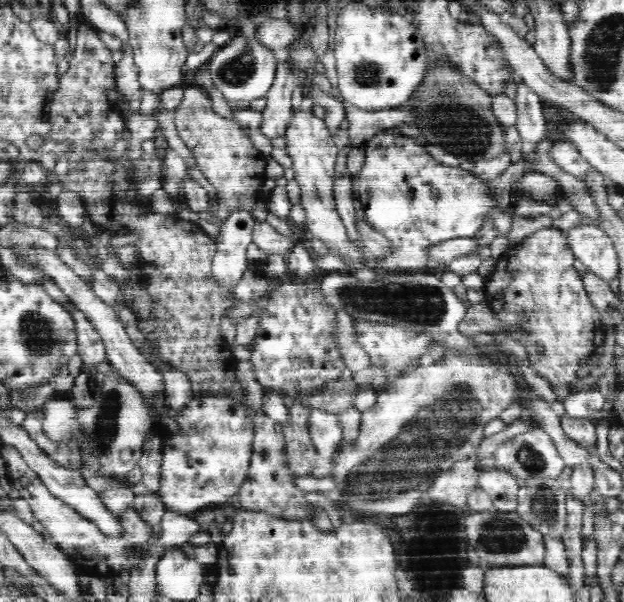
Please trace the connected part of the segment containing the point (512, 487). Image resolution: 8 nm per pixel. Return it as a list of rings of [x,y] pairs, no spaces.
[[[497,468],[482,472],[480,474],[480,488],[490,494],[492,502],[498,510],[502,510],[502,512],[516,510],[518,482],[509,472]]]

